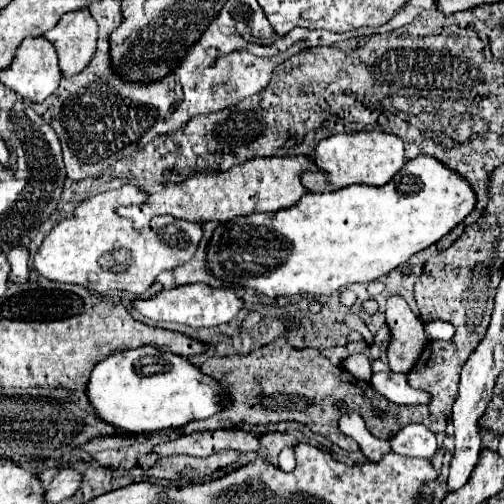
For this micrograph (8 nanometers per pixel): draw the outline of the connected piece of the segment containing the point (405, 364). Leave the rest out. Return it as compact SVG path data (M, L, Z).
M400 295L388 297L386 323L392 331L392 341L388 345L390 369L394 373L406 373L416 365L427 343L424 324Z

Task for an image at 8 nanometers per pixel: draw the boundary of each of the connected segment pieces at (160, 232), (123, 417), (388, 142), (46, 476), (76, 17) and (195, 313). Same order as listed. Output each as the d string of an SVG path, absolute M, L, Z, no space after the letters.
M122 185L120 189L98 193L82 201L74 209L74 215L60 221L44 239L34 255L34 269L50 281L82 285L96 293L128 291L144 295L156 281L158 273L188 263L196 255L204 237L202 225L198 223L188 223L176 217L154 217L138 231L130 219L116 213L118 207L142 205L146 197L148 193L140 187Z
M138 347L110 355L100 361L88 381L86 395L98 415L116 427L122 427L128 433L158 433L158 431L174 431L178 427L188 425L190 421L200 421L216 415L224 405L228 405L228 391L214 377L202 373L196 365L192 365L186 357L176 353L160 351L156 347Z
M360 131L360 133L340 133L322 139L314 151L314 163L320 171L326 173L326 183L330 189L342 189L348 185L384 185L388 183L398 169L404 165L404 145L400 137L380 131Z
M54 467L48 471L40 473L40 481L46 489L46 501L48 503L60 503L68 497L72 497L72 493L76 493L76 489L80 489L80 471L72 469L72 467Z
M88 9L66 13L58 25L44 33L44 37L54 45L60 71L64 77L74 77L80 73L96 53L98 25L88 13Z
M194 283L194 285L174 287L170 291L160 291L152 299L138 299L132 303L132 307L138 309L144 317L154 321L176 321L200 329L200 327L216 327L228 323L244 307L244 301L234 293L234 289L226 289L226 287L214 289L204 283Z

